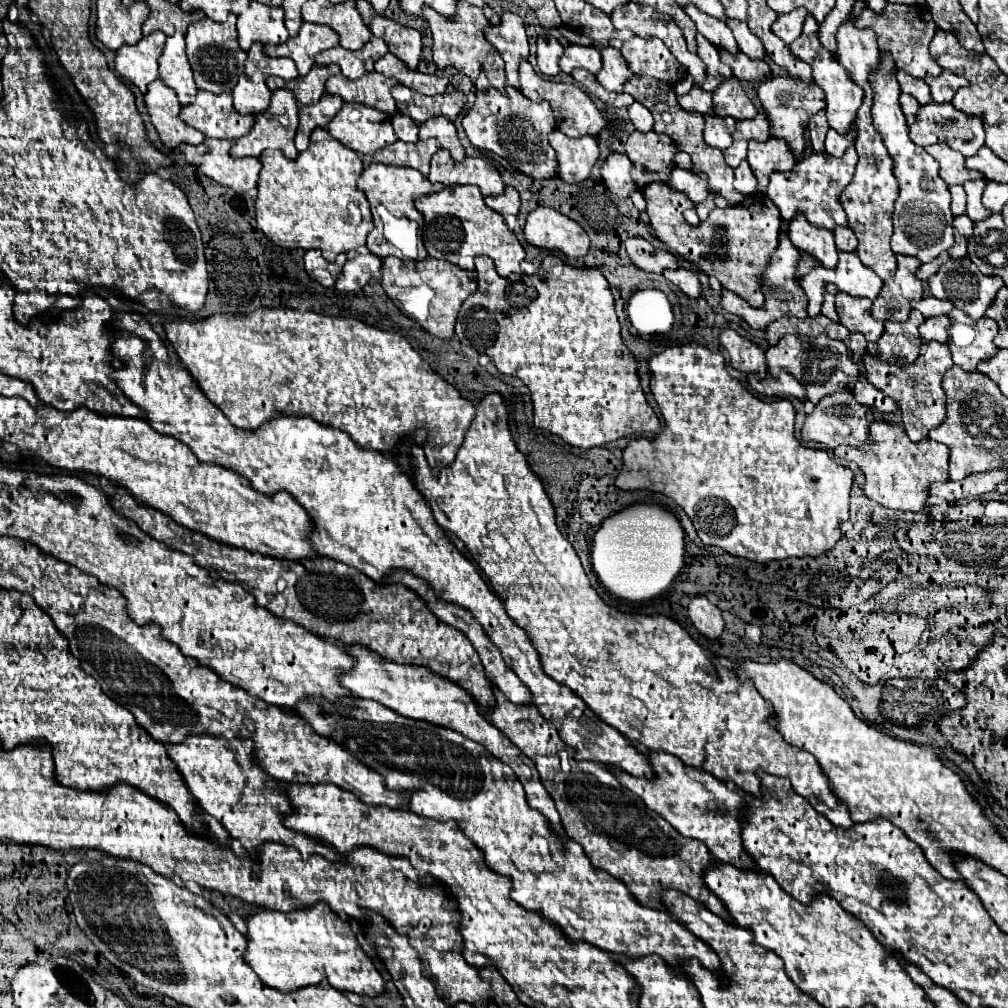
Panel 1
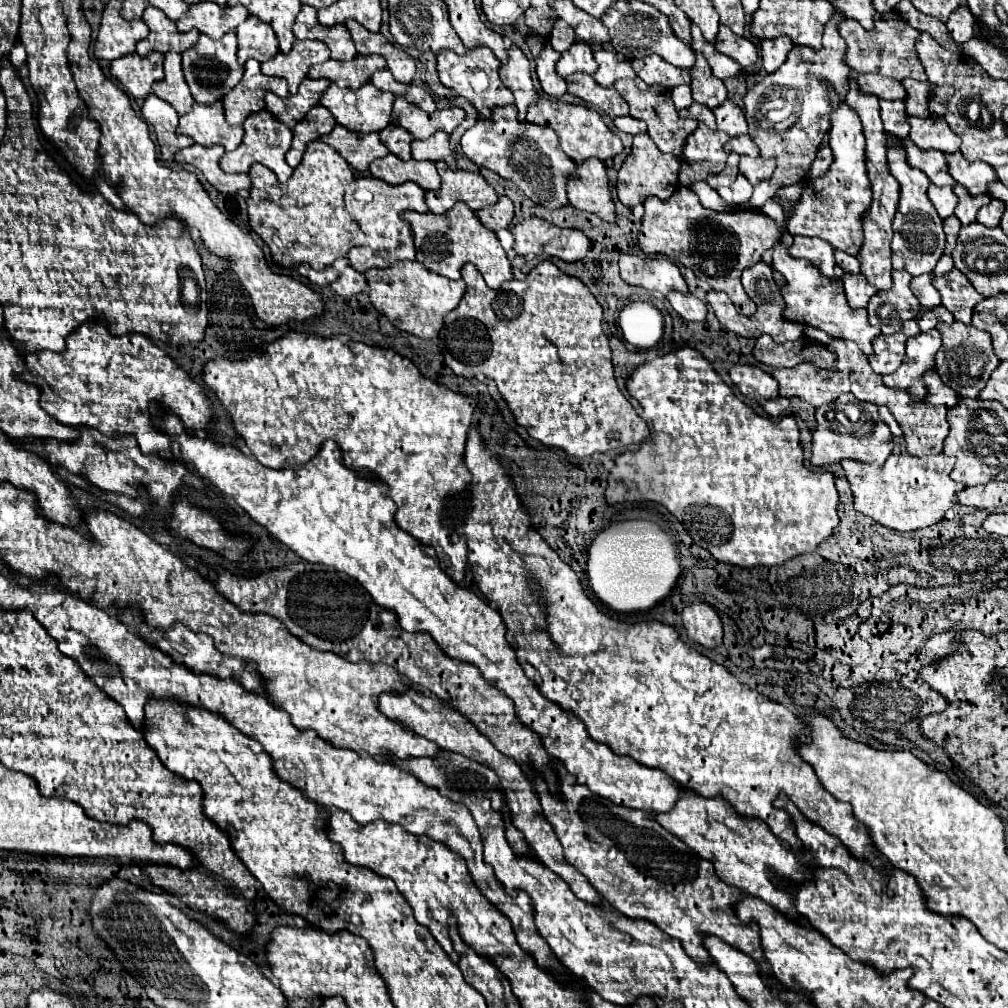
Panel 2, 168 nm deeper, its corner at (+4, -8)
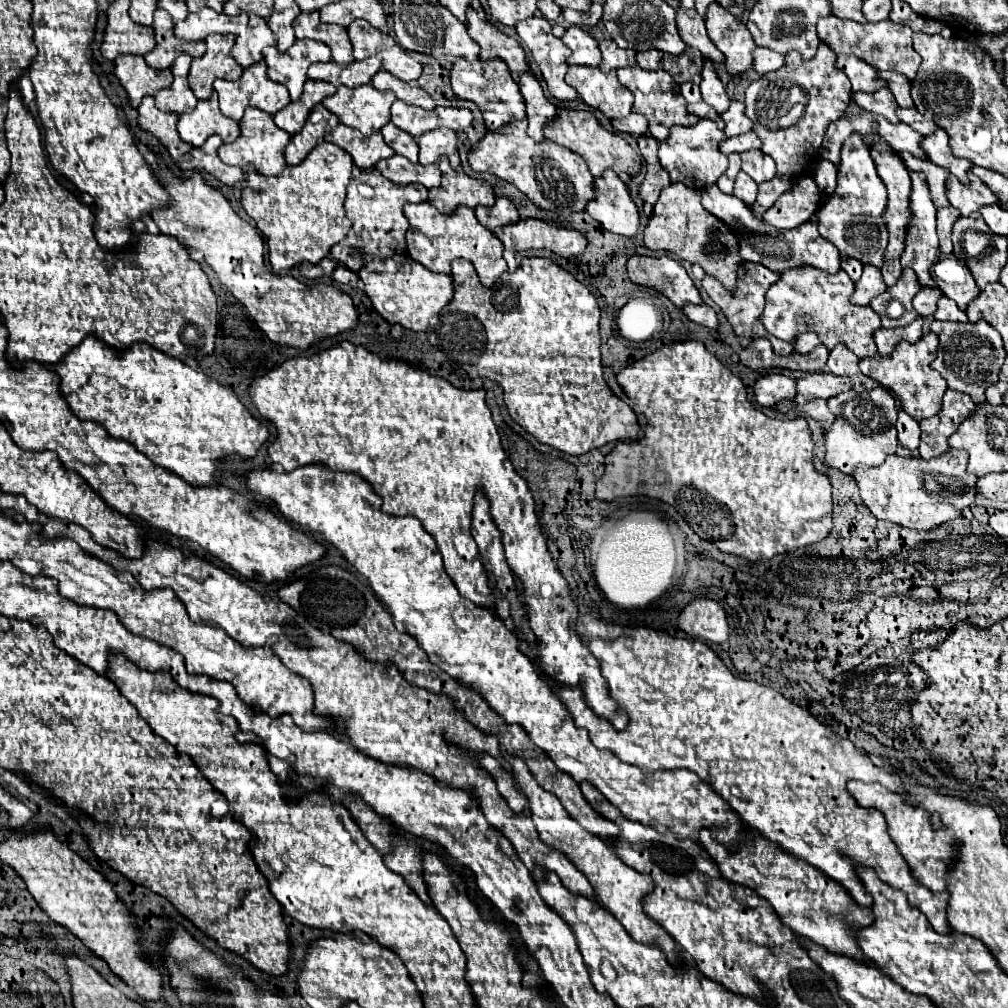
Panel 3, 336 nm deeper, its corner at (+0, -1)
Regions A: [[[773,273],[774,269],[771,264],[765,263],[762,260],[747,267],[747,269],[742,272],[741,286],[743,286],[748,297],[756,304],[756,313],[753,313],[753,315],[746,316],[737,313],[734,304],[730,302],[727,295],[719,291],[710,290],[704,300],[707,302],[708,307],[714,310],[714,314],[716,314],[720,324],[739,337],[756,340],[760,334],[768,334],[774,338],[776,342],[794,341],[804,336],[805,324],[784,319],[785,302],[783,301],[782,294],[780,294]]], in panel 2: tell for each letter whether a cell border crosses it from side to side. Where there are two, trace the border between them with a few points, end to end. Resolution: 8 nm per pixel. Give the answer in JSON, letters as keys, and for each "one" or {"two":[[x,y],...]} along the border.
{"A":"one"}

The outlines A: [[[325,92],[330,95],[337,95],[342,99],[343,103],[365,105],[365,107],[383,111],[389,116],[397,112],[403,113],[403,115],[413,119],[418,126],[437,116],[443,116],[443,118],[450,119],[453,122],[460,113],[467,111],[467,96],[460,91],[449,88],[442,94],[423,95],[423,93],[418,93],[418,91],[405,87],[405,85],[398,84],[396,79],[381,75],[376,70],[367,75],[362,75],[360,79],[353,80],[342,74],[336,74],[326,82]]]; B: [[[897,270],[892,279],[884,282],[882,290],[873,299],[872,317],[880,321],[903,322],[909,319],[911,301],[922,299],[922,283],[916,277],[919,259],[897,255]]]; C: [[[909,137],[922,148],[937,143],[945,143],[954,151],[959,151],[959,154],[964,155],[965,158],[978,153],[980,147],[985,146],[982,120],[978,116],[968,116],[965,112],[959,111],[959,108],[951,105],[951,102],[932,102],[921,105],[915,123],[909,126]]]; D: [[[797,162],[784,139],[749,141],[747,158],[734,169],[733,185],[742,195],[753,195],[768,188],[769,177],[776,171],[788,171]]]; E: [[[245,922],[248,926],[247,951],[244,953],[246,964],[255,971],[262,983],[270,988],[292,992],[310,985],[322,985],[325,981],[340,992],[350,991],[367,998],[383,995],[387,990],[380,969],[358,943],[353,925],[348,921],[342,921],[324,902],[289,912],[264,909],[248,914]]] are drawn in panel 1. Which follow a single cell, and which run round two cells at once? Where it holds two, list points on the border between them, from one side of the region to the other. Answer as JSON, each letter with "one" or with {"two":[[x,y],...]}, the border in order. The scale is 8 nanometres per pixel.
{"A":{"two":[[397,83],[391,89],[391,95],[395,101],[397,111]]},"B":"one","C":"one","D":{"two":[[745,160],[754,175],[758,189]]},"E":"one"}

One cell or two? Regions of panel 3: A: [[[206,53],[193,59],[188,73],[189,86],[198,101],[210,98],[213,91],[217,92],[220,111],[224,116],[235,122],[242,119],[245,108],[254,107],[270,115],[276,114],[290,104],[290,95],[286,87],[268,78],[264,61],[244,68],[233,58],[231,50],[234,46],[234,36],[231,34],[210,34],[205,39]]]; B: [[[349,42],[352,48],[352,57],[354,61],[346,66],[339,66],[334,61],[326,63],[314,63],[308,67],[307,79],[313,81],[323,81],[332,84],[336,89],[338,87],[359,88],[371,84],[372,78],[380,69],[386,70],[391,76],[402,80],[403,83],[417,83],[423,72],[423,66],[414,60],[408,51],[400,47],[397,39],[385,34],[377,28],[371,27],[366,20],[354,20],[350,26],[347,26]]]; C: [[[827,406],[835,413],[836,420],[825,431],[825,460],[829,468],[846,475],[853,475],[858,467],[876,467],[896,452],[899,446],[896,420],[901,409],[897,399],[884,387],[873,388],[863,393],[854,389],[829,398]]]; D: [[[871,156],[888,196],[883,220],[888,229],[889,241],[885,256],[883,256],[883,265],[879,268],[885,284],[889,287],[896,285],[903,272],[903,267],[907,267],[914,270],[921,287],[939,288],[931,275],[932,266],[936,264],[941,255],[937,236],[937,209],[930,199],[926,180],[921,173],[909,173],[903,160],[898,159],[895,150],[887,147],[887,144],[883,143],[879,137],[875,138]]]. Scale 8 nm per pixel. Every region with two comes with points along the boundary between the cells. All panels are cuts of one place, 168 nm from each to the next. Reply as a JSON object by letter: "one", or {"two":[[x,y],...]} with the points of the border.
{"A":{"two":[[244,68],[238,79],[217,78],[212,83],[213,90]]},"B":{"two":[[354,61],[376,54],[381,60],[382,68]]},"C":"one","D":{"two":[[911,173],[909,208],[912,214],[900,256],[900,263],[903,266]]}}

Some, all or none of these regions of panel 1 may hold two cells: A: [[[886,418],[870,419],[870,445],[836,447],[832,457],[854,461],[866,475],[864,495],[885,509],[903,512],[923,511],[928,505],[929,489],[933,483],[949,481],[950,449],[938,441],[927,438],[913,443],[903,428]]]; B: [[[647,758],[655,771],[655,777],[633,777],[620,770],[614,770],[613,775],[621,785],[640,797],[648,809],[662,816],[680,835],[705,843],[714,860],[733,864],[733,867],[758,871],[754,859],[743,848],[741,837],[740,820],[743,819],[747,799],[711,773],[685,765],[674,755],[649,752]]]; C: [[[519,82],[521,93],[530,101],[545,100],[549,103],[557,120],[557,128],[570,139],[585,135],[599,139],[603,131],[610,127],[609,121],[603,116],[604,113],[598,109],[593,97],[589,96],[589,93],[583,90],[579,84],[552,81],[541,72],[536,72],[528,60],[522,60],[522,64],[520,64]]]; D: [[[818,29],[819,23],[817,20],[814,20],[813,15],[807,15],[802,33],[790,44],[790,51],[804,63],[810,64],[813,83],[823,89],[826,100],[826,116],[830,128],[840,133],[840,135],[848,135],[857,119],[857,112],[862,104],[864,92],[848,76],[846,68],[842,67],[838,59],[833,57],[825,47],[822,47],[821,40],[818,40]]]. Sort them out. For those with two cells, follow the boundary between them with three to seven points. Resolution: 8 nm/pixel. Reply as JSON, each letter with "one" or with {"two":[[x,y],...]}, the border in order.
{"A":"one","B":"one","C":"one","D":"one"}

